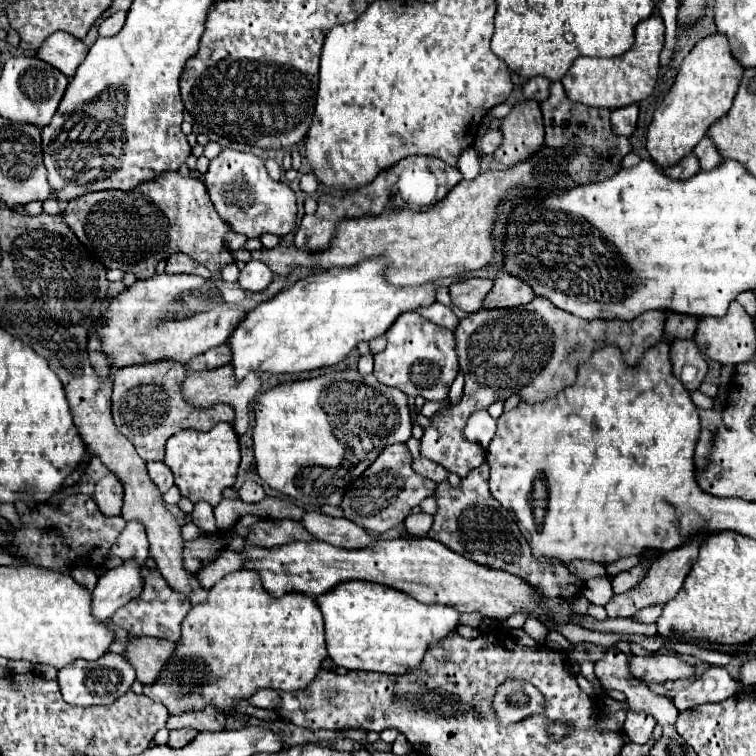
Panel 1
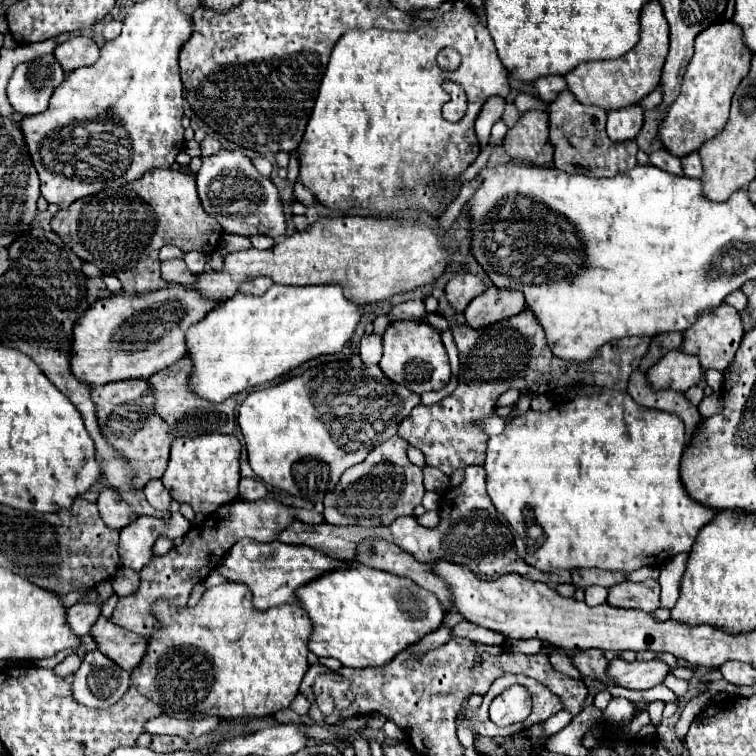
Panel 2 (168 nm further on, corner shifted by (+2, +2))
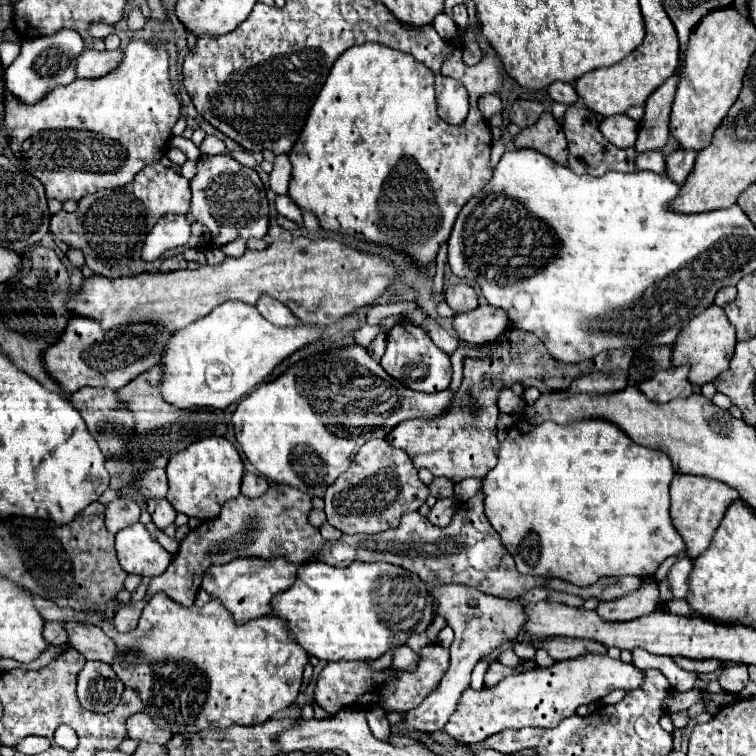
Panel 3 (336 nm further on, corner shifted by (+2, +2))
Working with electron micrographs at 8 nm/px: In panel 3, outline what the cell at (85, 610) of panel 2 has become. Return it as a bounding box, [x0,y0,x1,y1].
[44,622,66,646]

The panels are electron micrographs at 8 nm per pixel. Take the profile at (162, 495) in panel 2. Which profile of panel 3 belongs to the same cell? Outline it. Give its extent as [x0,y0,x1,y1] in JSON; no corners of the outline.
[148,500,176,530]

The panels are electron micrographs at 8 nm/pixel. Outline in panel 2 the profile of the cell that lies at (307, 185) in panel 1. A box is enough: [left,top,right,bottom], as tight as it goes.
[294,180,314,206]

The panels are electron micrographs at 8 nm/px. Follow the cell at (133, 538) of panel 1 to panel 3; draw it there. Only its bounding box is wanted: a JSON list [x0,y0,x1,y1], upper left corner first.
[116,522,170,578]

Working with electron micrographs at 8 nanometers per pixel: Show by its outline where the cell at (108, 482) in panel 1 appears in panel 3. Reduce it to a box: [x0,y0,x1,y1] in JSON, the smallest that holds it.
[106,496,140,534]

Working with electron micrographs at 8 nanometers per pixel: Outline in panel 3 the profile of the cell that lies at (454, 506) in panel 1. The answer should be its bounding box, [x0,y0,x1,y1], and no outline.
[318,492,546,598]

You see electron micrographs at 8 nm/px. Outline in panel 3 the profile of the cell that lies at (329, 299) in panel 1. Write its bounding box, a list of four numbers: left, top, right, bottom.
[160,302,320,410]

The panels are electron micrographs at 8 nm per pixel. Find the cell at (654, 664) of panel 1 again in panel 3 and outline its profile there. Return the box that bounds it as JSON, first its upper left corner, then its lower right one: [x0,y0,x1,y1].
[442,654,644,744]

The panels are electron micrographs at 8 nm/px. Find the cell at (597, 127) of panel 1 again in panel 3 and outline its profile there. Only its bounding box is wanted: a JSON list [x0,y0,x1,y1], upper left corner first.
[562,104,636,176]

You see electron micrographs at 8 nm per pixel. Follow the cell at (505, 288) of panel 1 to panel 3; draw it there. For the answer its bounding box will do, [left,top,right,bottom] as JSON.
[454,306,508,346]

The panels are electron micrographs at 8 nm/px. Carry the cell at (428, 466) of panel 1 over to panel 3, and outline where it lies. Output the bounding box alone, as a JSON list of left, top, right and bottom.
[430,478,454,498]

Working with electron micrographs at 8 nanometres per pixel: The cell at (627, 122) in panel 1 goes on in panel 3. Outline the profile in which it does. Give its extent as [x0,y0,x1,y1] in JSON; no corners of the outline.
[600,114,638,148]

